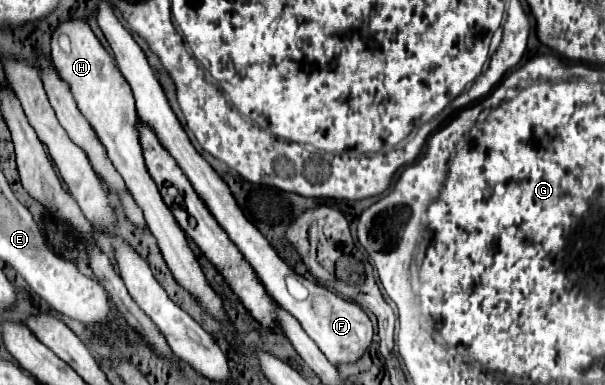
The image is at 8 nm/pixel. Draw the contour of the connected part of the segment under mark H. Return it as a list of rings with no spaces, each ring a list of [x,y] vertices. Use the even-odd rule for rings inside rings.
[[[70,20],[70,22],[62,22],[54,30],[54,34],[52,34],[52,64],[56,66],[60,78],[70,86],[70,92],[76,100],[76,106],[80,108],[80,114],[88,120],[88,124],[92,126],[92,130],[104,144],[108,158],[112,160],[112,164],[116,166],[116,170],[120,172],[124,182],[128,184],[128,190],[132,192],[136,204],[144,210],[148,228],[156,236],[160,252],[162,252],[168,268],[172,270],[174,278],[186,290],[192,292],[192,296],[198,300],[200,306],[204,306],[204,310],[208,314],[212,314],[214,318],[224,322],[226,314],[222,308],[222,300],[208,286],[208,282],[202,274],[202,268],[186,242],[186,234],[176,224],[170,208],[160,198],[160,192],[158,192],[154,180],[148,176],[144,156],[142,156],[140,138],[138,138],[138,116],[136,116],[136,108],[134,108],[134,100],[132,100],[132,90],[128,88],[128,82],[124,80],[122,72],[118,72],[118,64],[114,62],[114,58],[106,52],[106,48],[100,44],[100,40],[90,30],[88,22]]]

